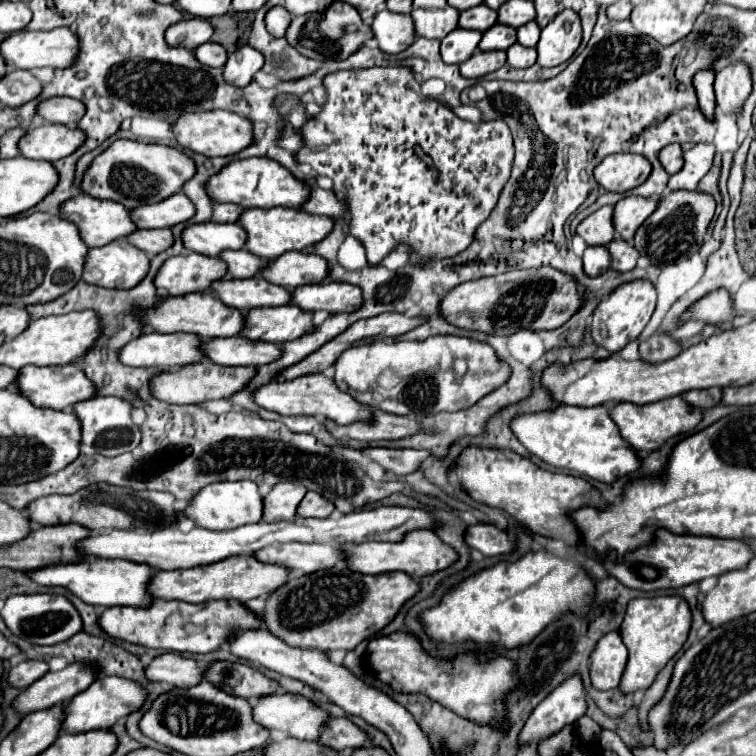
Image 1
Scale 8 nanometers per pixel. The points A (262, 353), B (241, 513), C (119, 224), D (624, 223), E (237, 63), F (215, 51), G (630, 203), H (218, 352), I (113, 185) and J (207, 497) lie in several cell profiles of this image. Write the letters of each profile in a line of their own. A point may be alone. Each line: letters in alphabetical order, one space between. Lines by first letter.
A H
B J
C
D G
E
F
I

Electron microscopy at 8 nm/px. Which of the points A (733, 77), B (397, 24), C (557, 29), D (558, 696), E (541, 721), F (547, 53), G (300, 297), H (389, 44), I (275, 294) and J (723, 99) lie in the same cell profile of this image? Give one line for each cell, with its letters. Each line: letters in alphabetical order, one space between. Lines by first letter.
A J
B H
C F
D E
G
I

